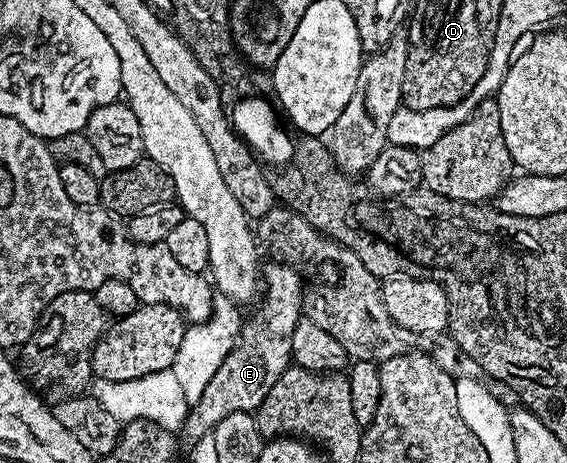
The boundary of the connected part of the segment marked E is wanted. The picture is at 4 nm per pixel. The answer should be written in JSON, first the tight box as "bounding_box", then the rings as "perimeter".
{"bounding_box":[183,260,302,444],"perimeter":[[[280,260],[272,264],[274,266],[266,265],[263,270],[263,297],[259,302],[261,311],[257,314],[257,320],[246,321],[242,325],[233,351],[227,360],[223,360],[219,372],[211,376],[207,388],[203,388],[203,396],[190,405],[189,414],[183,423],[190,443],[195,444],[205,434],[212,434],[219,420],[223,420],[223,416],[231,416],[231,412],[255,412],[259,404],[263,404],[267,392],[271,392],[275,380],[279,380],[279,376],[283,376],[291,364],[291,336],[302,317],[301,274],[297,268]]]}

